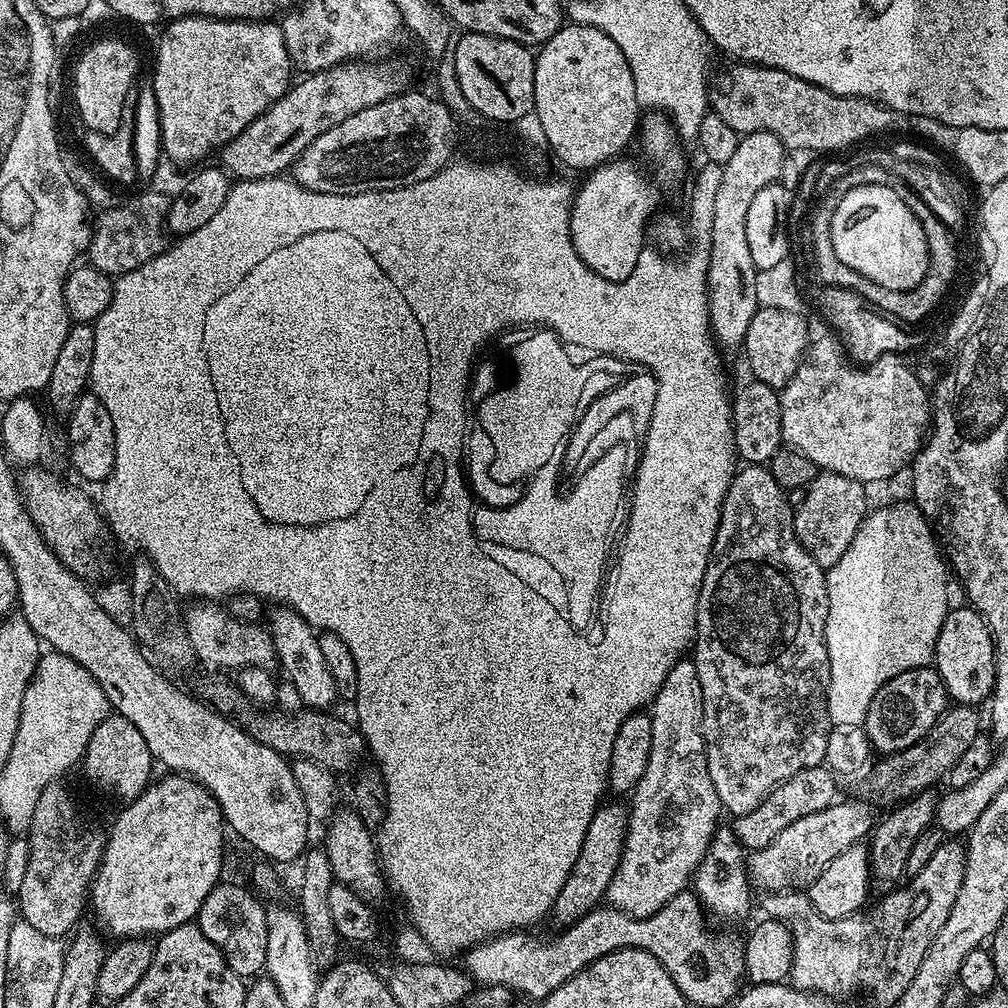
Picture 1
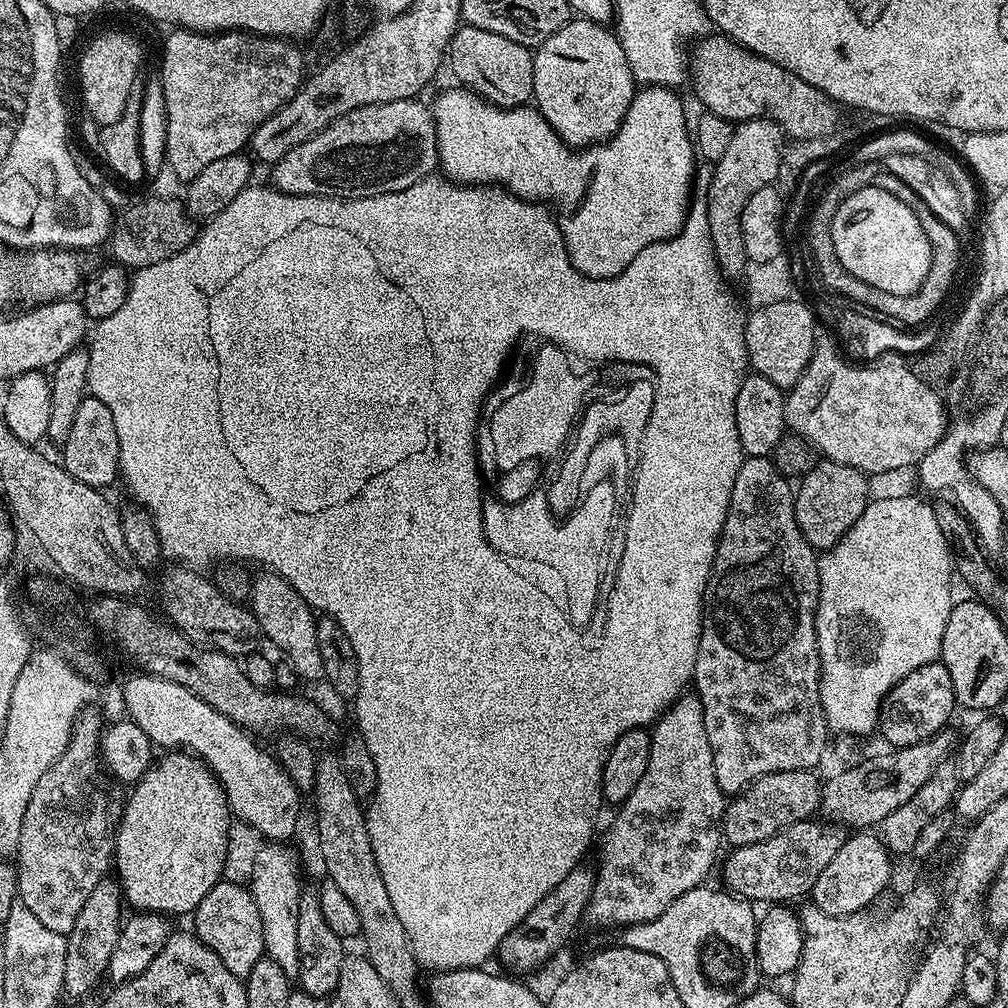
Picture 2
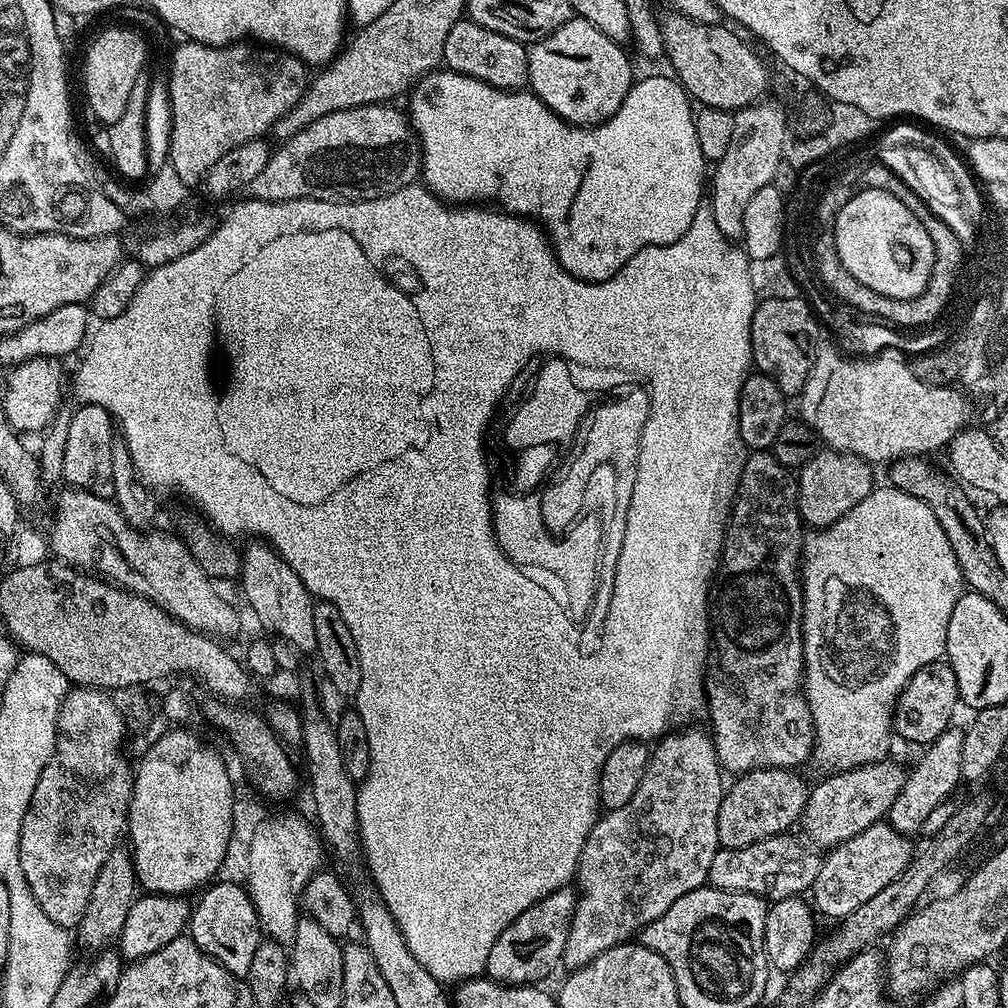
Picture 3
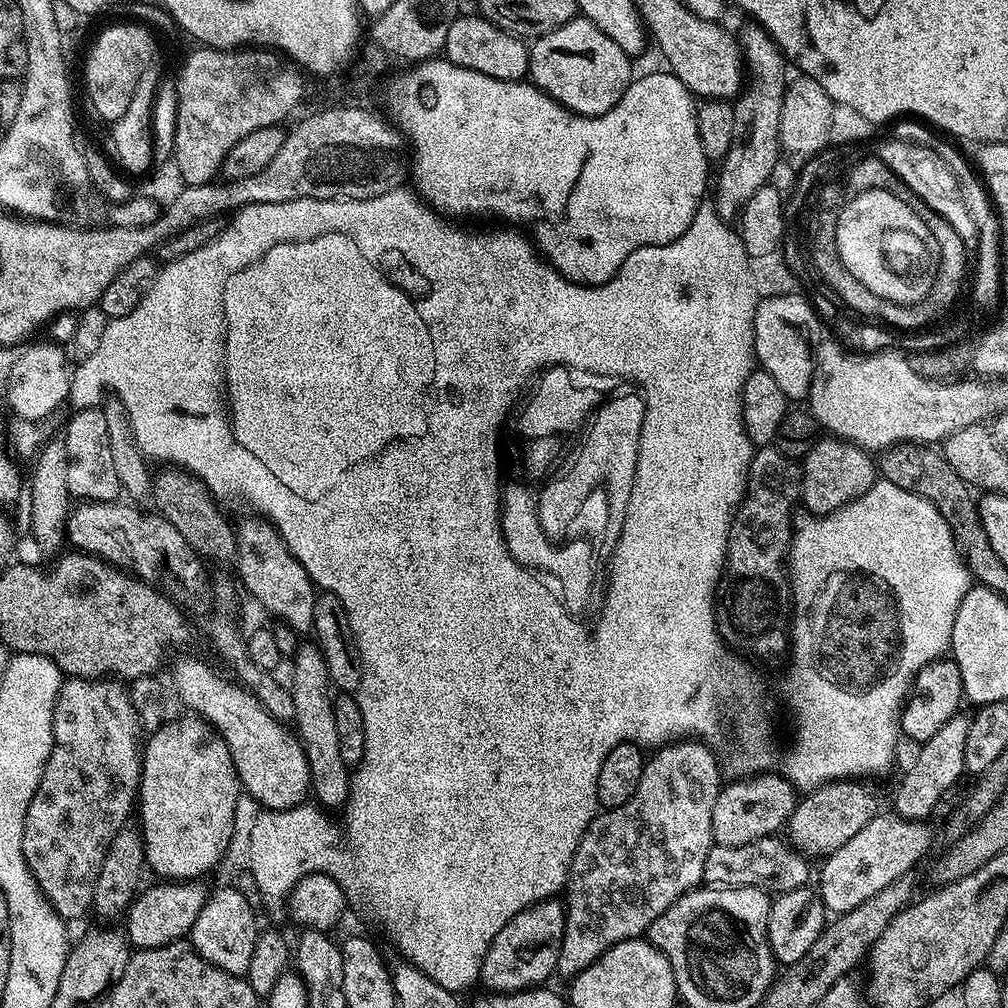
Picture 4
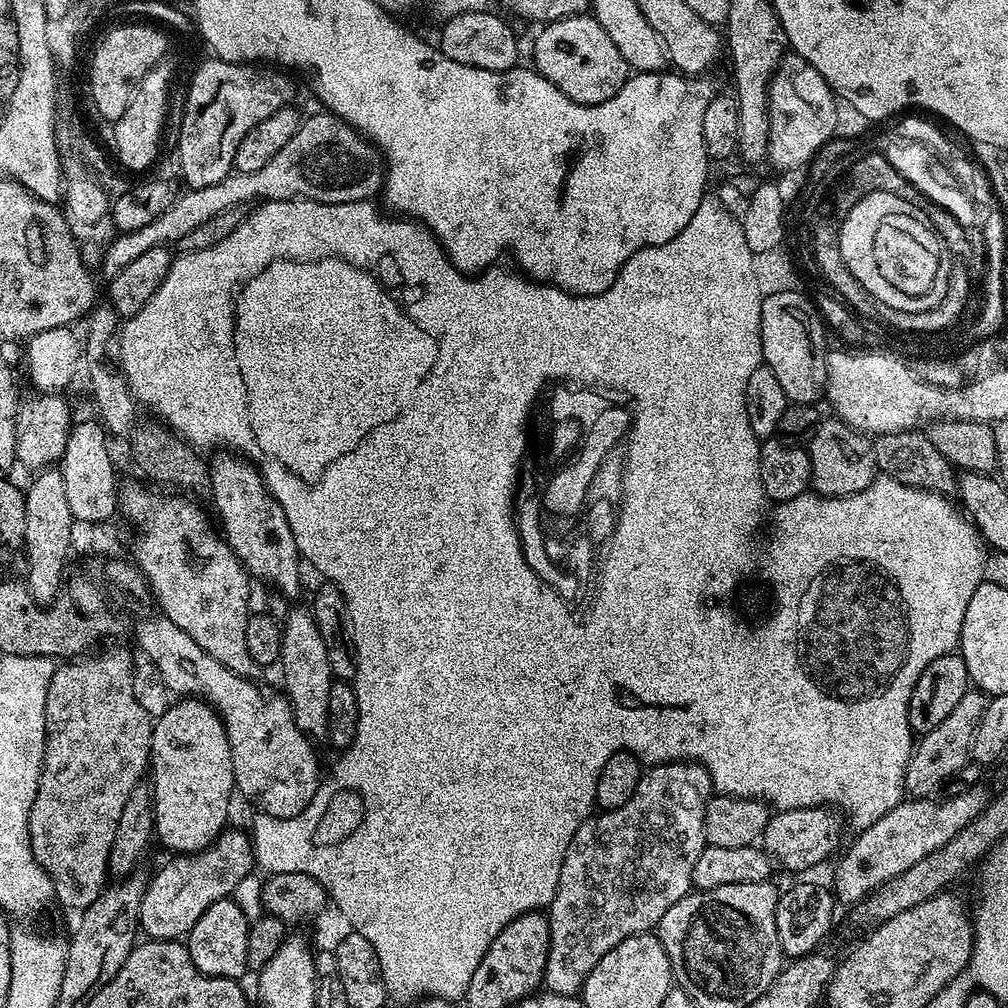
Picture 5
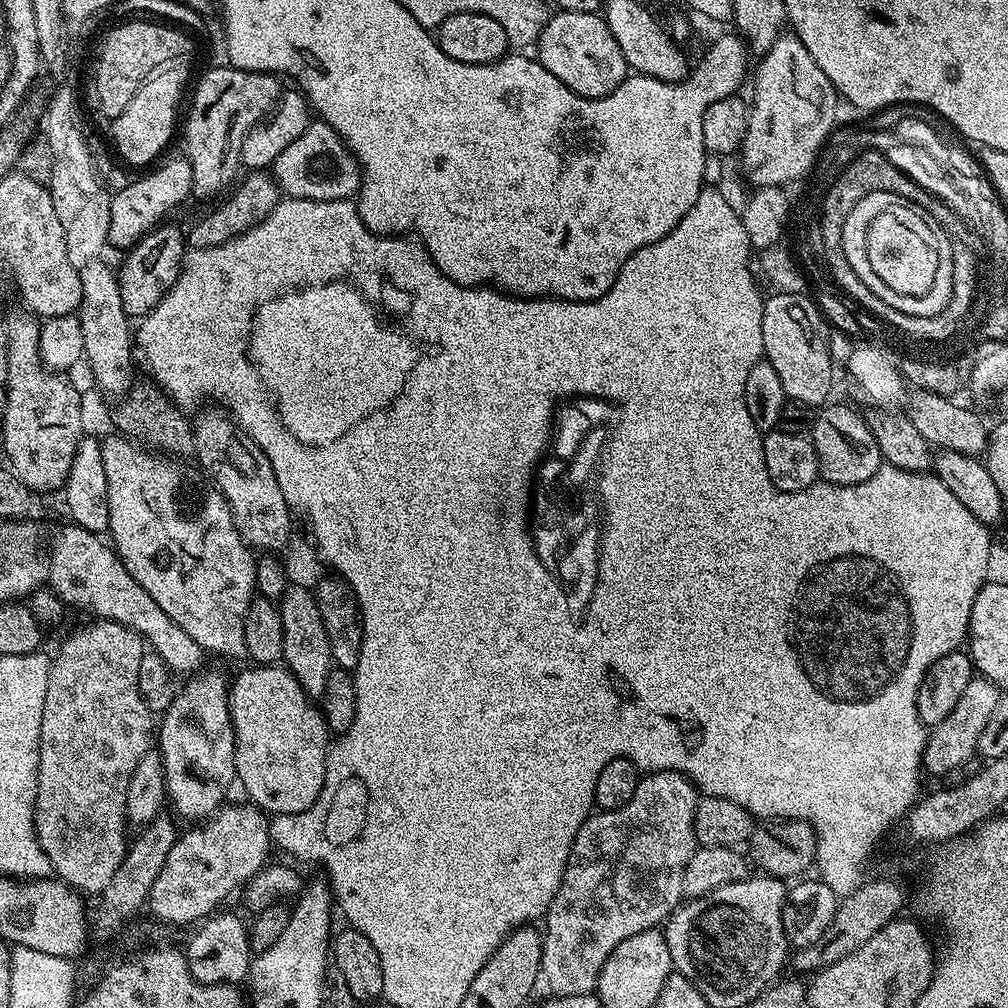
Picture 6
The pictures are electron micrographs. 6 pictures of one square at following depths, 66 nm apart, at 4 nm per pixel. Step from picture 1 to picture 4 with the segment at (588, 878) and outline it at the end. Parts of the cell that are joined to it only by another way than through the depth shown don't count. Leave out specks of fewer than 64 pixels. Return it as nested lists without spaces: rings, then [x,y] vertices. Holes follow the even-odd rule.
[[[559,899],[539,900],[537,904],[531,904],[526,910],[514,914],[502,930],[494,938],[490,950],[480,967],[479,983],[488,987],[487,991],[492,994],[507,994],[510,992],[523,992],[533,986],[544,986],[549,983],[548,979],[556,972],[556,963],[560,953],[560,939],[564,933],[564,909]]]

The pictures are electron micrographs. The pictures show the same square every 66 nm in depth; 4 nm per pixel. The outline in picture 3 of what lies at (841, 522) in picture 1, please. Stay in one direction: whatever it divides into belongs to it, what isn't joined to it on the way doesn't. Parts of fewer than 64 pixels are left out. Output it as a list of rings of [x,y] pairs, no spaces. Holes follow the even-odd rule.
[[[816,450],[811,453],[808,460],[798,468],[796,480],[796,506],[801,521],[812,530],[828,528],[838,522],[838,518],[854,510],[854,506],[858,506],[862,498],[870,495],[874,487],[874,468],[868,461],[849,452],[823,451]]]

